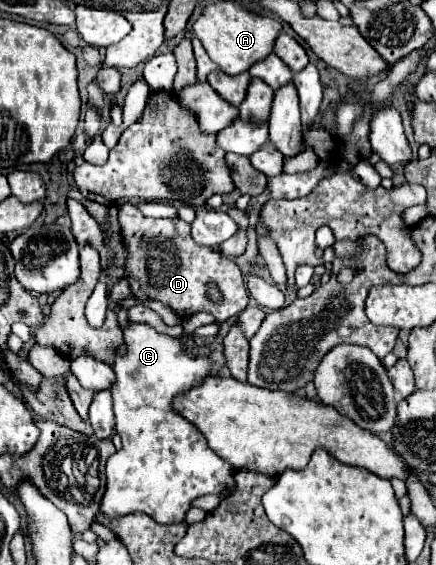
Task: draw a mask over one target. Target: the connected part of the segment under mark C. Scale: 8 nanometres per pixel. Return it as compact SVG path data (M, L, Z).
M128 323L124 343L128 353L116 359L116 383L110 389L122 449L106 463L106 493L100 509L106 517L142 511L158 523L180 523L194 499L234 489L234 469L208 449L204 435L190 421L170 409L174 395L208 375L210 361L184 351L178 339L158 333L150 325Z

